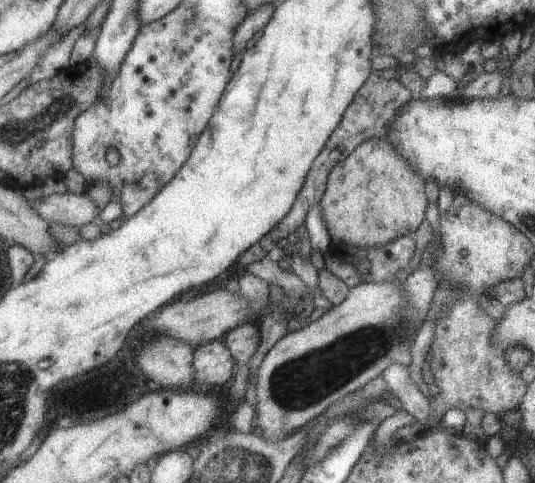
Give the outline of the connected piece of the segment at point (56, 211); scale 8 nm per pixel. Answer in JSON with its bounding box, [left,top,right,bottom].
[34,194,101,228]

